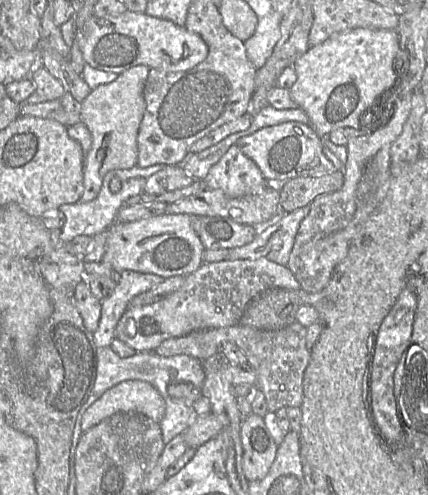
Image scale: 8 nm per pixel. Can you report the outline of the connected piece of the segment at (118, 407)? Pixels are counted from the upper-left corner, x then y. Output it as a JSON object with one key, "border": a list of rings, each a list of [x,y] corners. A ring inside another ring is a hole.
{"border":[[[127,380],[105,391],[86,410],[81,421],[81,430],[85,432],[103,419],[120,412],[140,413],[159,423],[165,410],[164,398],[150,383]]]}

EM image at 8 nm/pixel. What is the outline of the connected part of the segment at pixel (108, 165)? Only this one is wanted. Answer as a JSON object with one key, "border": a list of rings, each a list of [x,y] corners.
{"border":[[[146,65],[133,66],[120,73],[113,82],[92,90],[81,103],[81,123],[91,133],[92,148],[84,161],[84,192],[79,202],[90,202],[98,196],[108,172],[137,166],[137,140],[146,108],[143,92],[149,70]]]}

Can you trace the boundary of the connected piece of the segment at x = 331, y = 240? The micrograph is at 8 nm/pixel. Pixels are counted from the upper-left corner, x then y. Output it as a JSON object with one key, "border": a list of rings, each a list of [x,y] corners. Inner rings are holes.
{"border":[[[412,93],[401,96],[385,126],[348,140],[342,187],[318,195],[310,203],[310,210],[299,225],[287,264],[302,290],[318,293],[325,288],[334,268],[346,257],[349,243],[359,225],[386,195],[390,182],[390,148],[410,113],[411,98]]]}

